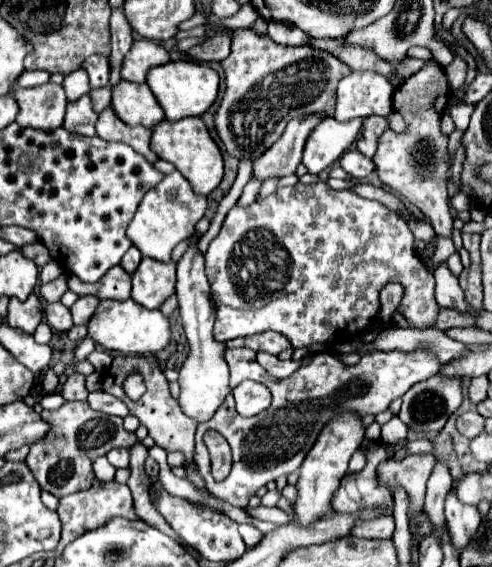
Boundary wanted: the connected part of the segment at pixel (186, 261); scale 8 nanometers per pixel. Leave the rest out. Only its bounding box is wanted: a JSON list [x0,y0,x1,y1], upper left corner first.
[176,218,230,422]

